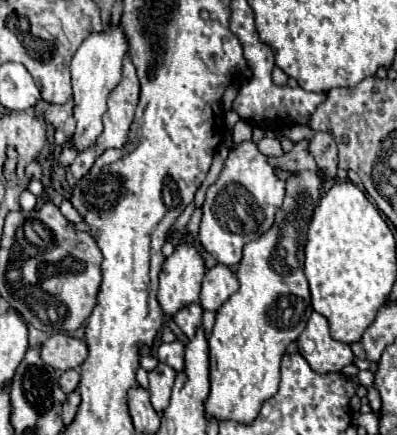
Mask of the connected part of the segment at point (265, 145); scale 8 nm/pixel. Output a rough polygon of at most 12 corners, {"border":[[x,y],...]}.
{"border":[[263,137],[257,143],[263,155],[283,155],[279,139]]}

